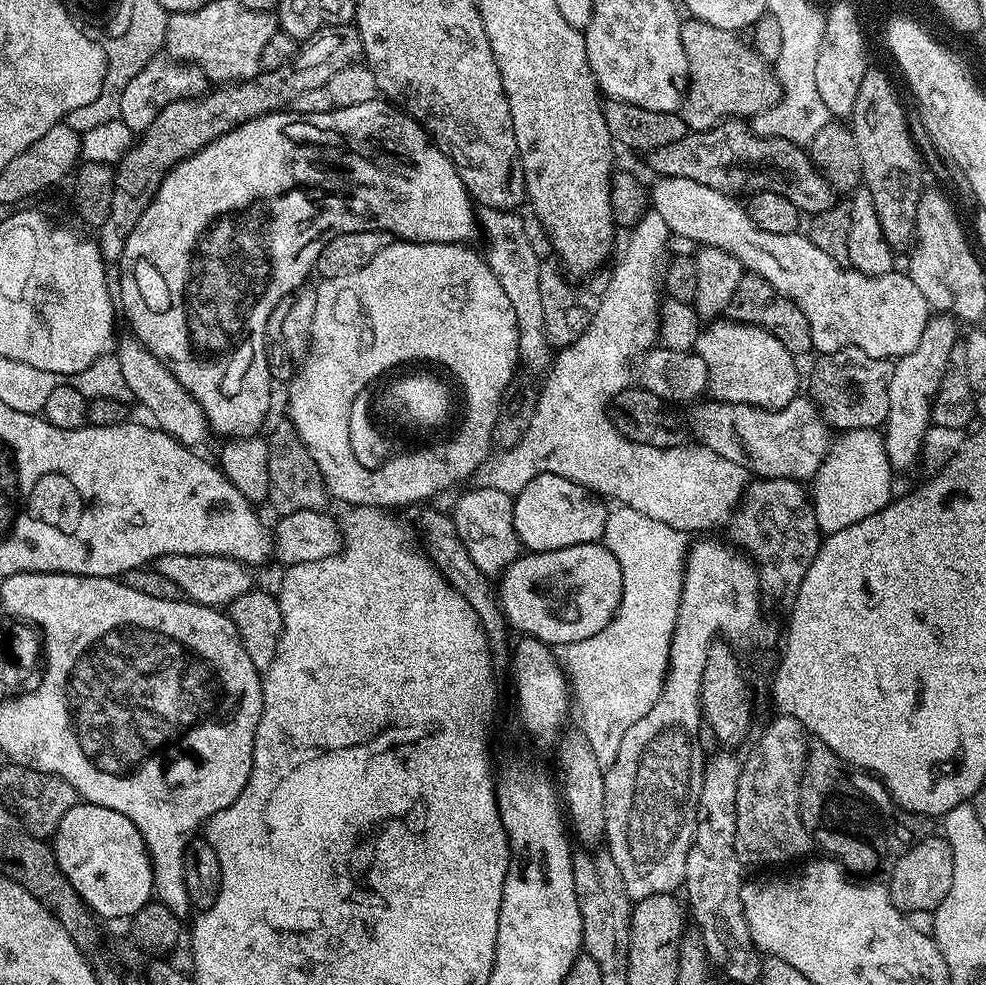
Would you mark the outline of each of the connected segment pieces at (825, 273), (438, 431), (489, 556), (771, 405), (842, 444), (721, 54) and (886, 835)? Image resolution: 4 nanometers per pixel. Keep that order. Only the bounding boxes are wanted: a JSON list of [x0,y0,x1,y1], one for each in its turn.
[[650,176,930,361],[286,240,520,510],[450,486,522,578],[693,320,800,409],[810,428,894,533],[679,19,780,132],[800,742,933,873]]

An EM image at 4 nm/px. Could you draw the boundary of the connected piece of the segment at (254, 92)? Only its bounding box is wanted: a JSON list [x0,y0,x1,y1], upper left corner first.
[98,24,363,262]

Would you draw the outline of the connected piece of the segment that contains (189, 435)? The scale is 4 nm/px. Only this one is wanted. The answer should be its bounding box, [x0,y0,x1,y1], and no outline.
[114,334,210,450]

